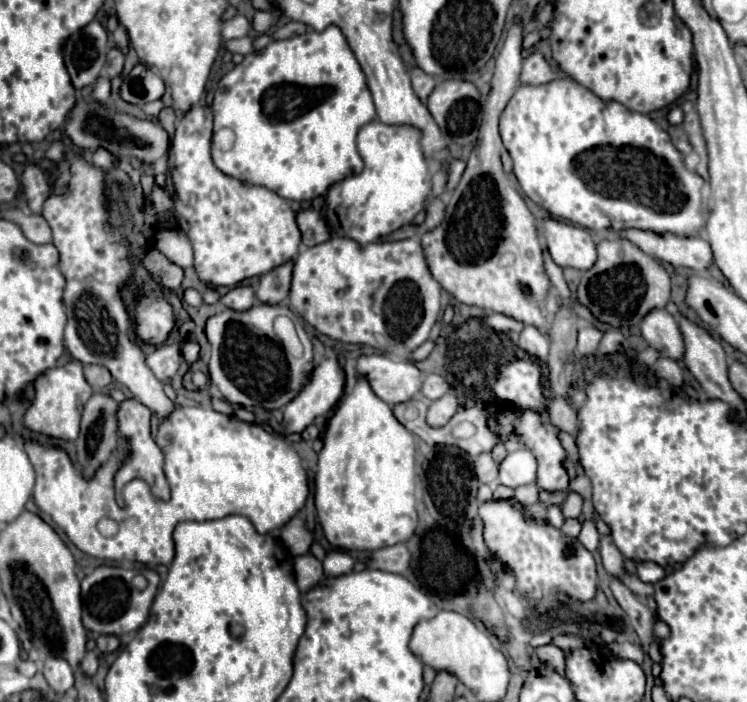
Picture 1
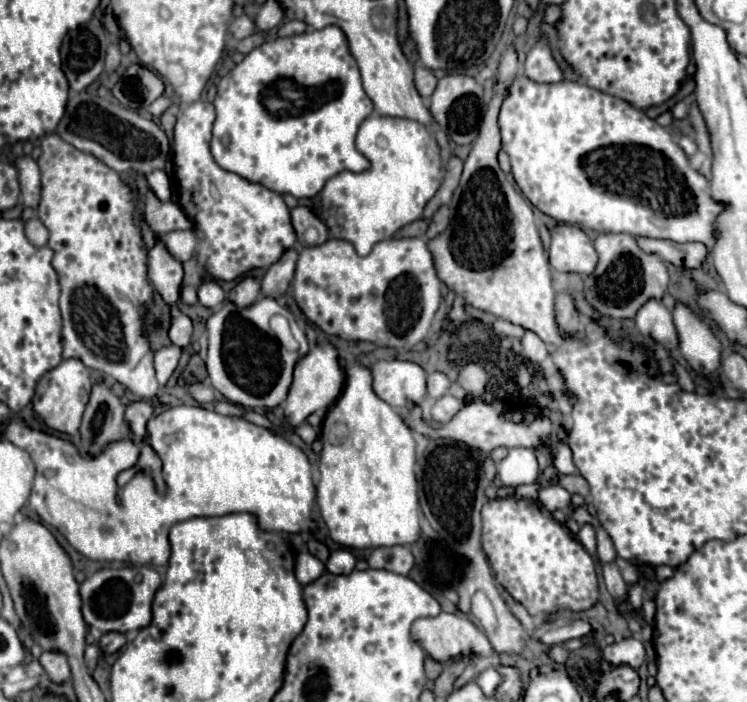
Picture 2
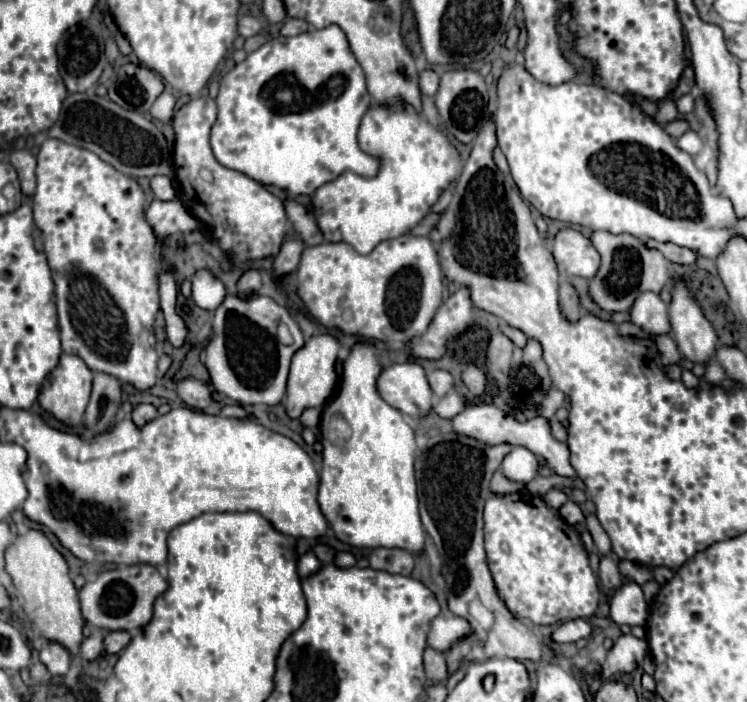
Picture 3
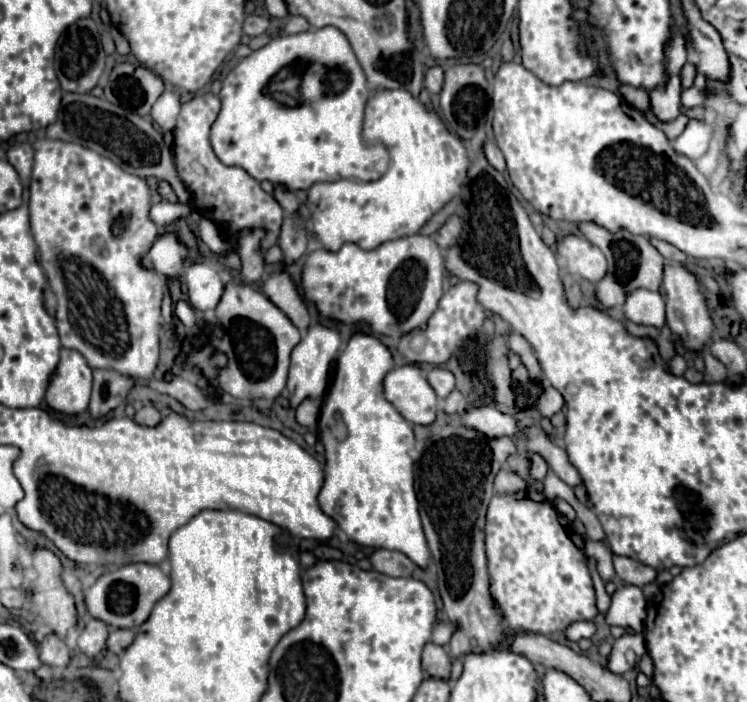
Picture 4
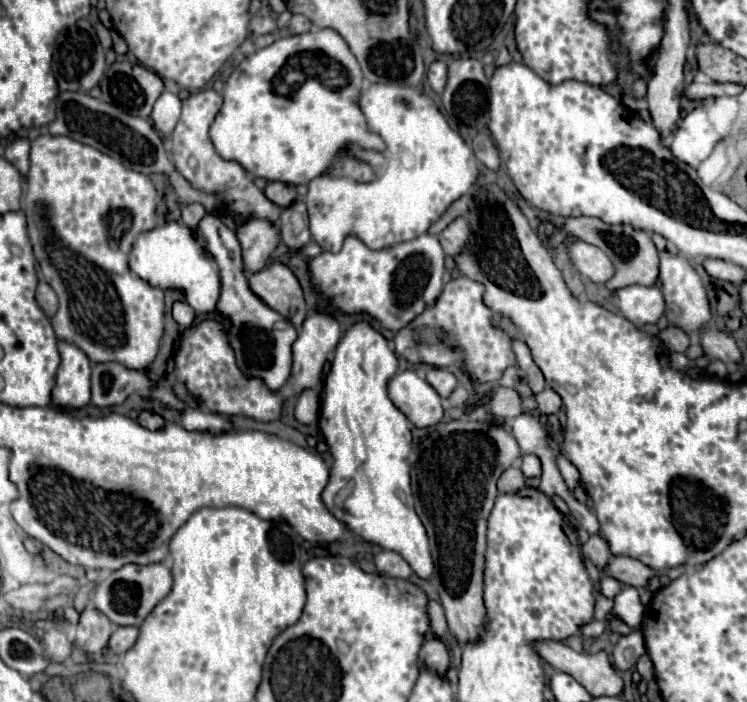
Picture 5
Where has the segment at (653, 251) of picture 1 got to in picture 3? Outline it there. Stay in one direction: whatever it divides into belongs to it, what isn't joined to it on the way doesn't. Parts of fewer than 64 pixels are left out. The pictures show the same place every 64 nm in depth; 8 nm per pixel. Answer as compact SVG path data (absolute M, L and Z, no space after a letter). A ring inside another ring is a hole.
M648 240L646 242L650 248L658 248L670 262L676 262L676 264L694 264L696 260L696 254L692 250L684 250L684 248L678 248L676 244L660 244L656 240Z

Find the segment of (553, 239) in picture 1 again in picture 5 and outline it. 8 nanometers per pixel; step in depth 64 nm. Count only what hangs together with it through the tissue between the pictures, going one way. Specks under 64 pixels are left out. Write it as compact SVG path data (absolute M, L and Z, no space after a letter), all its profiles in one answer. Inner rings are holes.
M576 242L570 246L568 256L570 256L574 268L592 282L604 284L612 278L612 272L616 272L616 268L612 268L612 260L608 260L606 252L602 252L600 248L592 246L592 244Z

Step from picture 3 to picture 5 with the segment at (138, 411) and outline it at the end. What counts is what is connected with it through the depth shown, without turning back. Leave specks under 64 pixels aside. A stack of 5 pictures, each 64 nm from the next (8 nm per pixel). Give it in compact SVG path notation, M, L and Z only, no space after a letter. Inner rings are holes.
M142 412L138 422L140 422L140 426L144 426L148 430L160 430L160 428L164 428L164 418L158 416L158 414L152 414L152 412Z

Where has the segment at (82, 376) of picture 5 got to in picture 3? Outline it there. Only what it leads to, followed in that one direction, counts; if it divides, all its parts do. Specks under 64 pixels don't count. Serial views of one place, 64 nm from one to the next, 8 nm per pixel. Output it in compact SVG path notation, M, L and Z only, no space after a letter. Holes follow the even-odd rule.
M60 356L58 368L50 372L40 388L40 406L58 420L76 426L86 410L92 388L92 370L80 356Z

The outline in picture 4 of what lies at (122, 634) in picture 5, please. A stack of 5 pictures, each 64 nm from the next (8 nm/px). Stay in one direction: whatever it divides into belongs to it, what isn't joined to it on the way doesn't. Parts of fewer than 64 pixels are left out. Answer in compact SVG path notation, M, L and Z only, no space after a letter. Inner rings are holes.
M118 628L118 630L114 630L114 632L108 636L106 648L108 648L108 652L122 654L122 652L128 648L128 644L132 644L132 640L134 640L134 632L132 632L132 630Z

